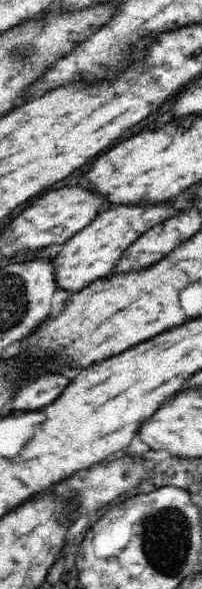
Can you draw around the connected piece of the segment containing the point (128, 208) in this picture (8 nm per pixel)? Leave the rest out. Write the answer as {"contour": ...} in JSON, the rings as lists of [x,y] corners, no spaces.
{"contour":[[[152,203],[152,205],[120,205],[118,209],[108,209],[100,213],[90,225],[80,229],[62,244],[62,251],[56,259],[51,259],[54,264],[56,284],[62,289],[80,291],[86,285],[94,283],[96,279],[115,271],[119,257],[148,229],[170,219],[176,215],[176,209],[168,203]]]}

